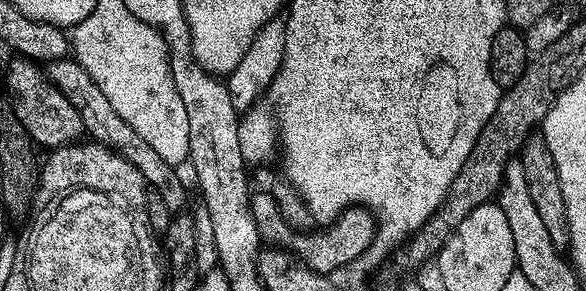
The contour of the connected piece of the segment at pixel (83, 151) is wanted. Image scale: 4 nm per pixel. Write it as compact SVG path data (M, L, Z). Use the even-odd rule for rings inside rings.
M74 142L48 153L49 161L41 164L41 187L37 190L37 204L52 205L61 197L80 188L115 190L119 198L144 209L147 203L147 185L141 171L120 152L96 142ZM53 200L53 201L52 201Z

